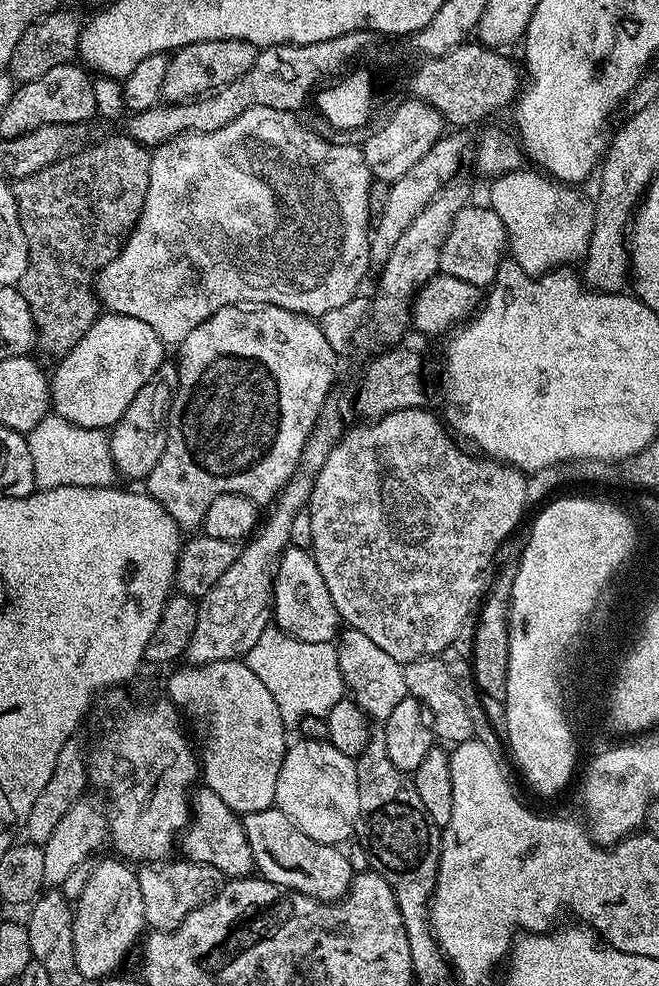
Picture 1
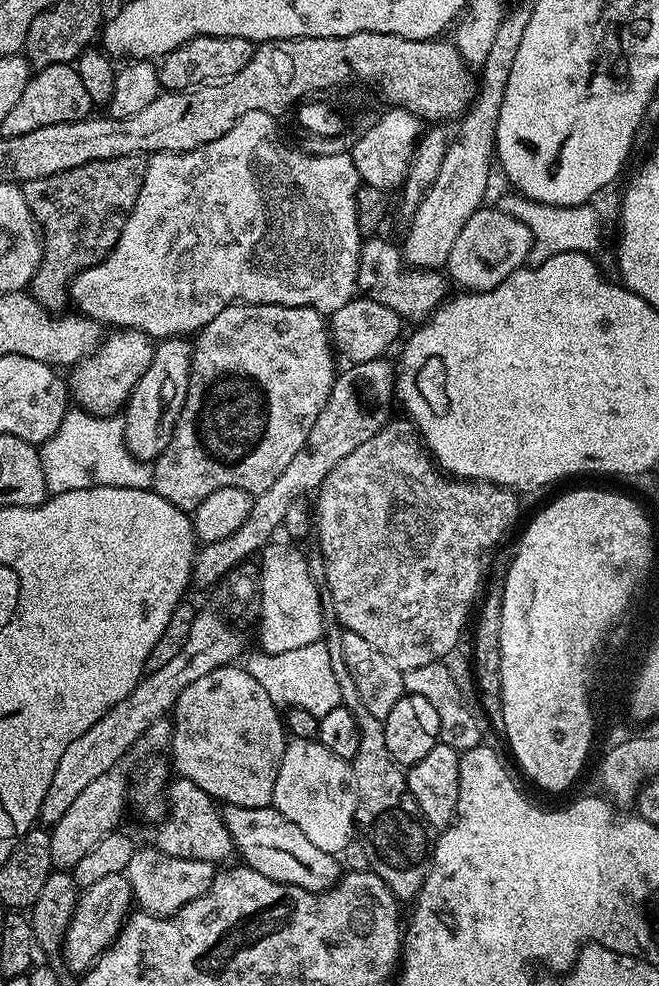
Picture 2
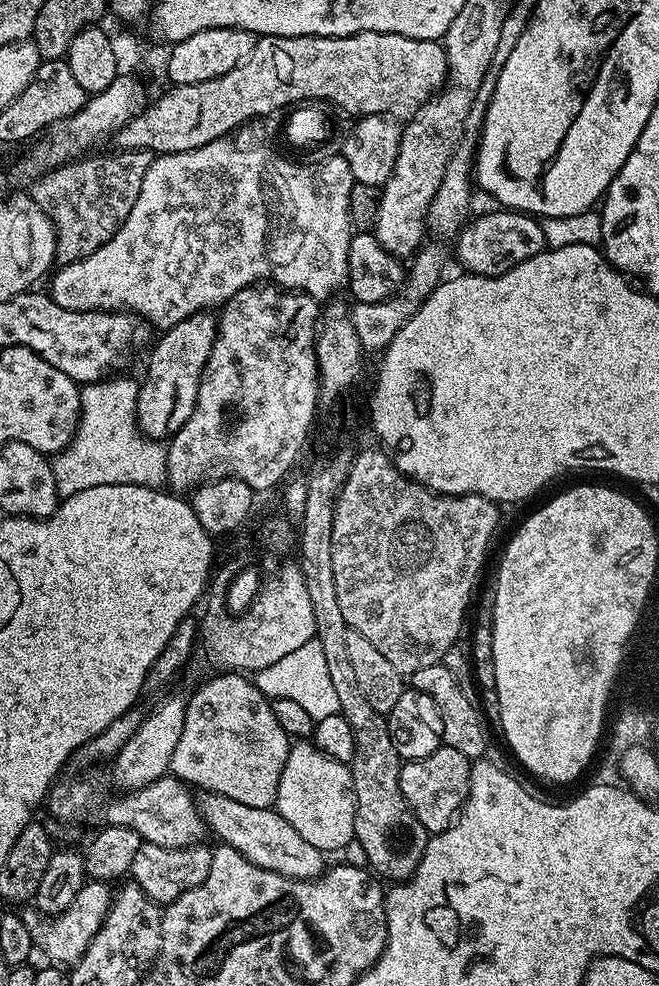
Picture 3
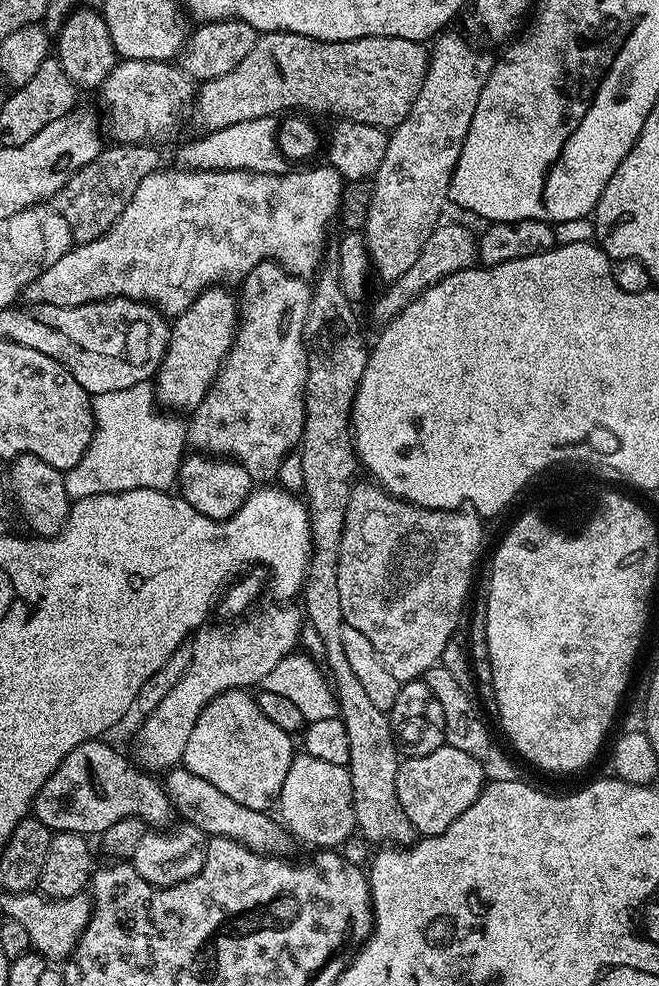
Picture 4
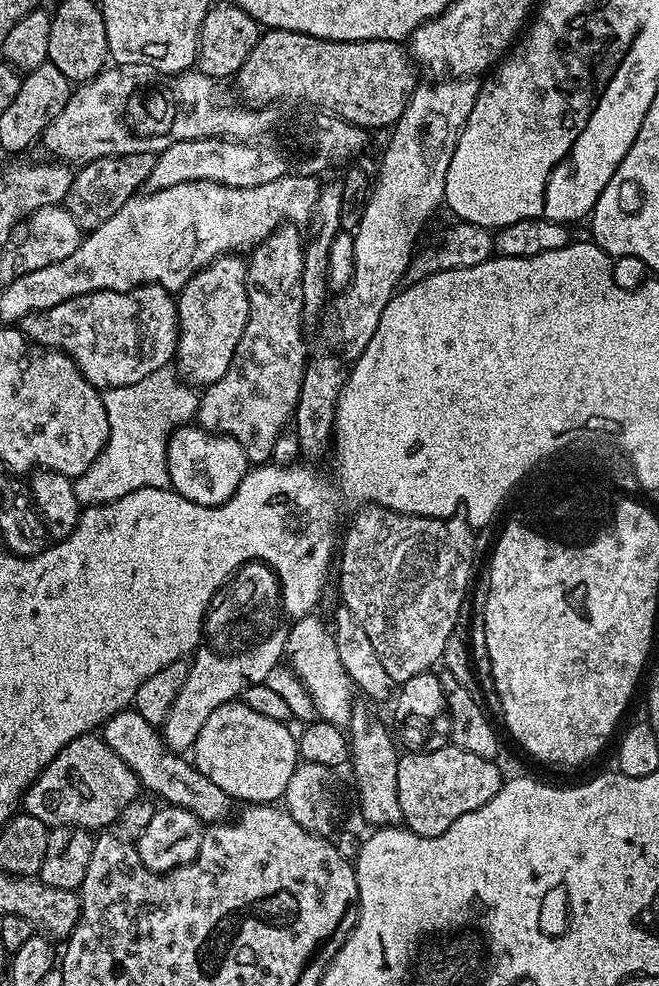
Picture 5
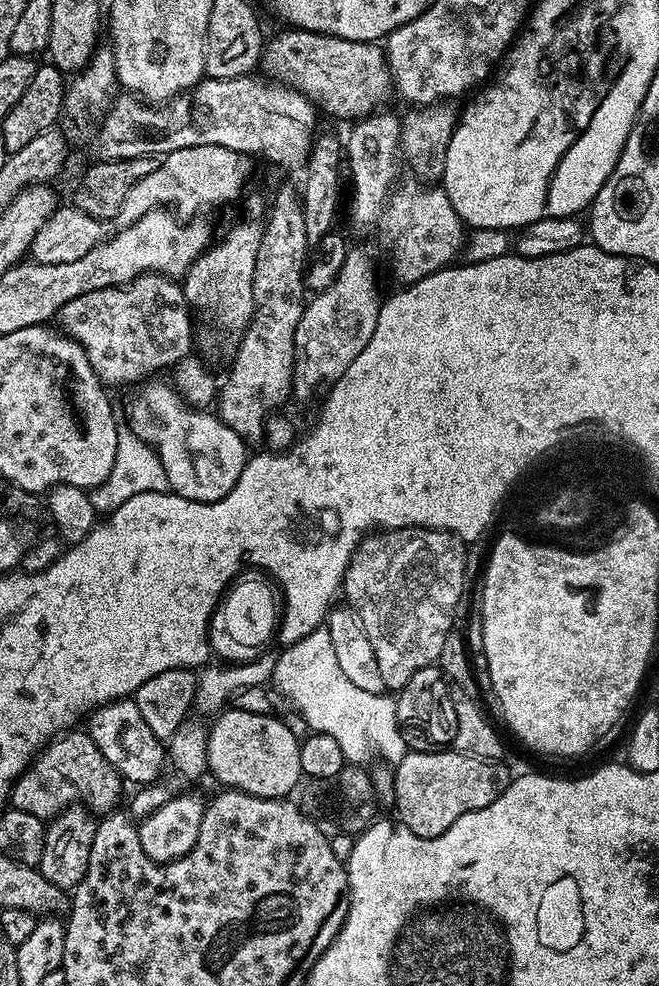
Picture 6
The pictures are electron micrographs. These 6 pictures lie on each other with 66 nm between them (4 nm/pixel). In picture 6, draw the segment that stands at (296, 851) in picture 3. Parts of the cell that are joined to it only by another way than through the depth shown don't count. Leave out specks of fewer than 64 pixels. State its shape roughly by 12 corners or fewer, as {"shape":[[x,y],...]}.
{"shape":[[135,699],[86,717],[88,737],[132,786],[155,784],[166,748]]}

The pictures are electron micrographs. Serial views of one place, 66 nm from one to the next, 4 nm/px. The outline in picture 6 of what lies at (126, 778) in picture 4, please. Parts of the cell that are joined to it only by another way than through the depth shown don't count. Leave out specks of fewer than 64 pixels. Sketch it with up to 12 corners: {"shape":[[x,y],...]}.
{"shape":[[87,731],[45,744],[11,807],[49,821],[107,814],[122,777]]}

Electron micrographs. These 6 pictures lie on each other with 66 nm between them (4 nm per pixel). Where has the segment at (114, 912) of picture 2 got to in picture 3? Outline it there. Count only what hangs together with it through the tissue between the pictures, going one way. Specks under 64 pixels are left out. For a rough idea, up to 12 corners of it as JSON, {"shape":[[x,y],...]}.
{"shape":[[88,880],[62,914],[18,915],[37,953],[64,970],[86,954],[113,889]]}

